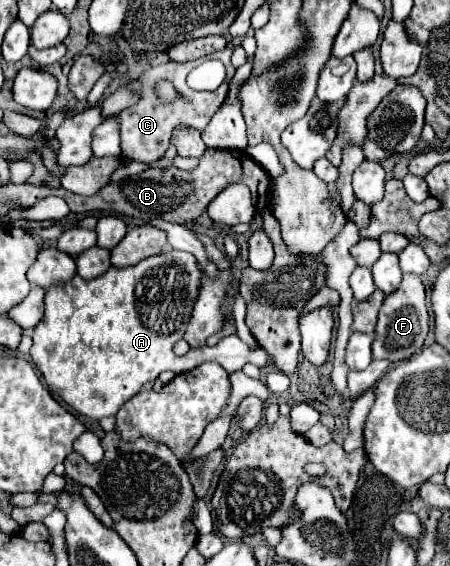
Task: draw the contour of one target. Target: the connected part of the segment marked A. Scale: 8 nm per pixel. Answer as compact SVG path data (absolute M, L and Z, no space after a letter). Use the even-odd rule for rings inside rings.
M171 250L165 254L149 256L129 268L111 266L103 276L93 280L83 280L79 274L75 274L69 282L57 282L57 286L51 286L45 294L45 316L33 330L33 348L29 352L49 390L83 416L101 420L103 416L117 414L117 410L131 396L135 396L145 382L157 380L163 370L181 374L206 361L219 362L227 374L243 370L247 362L255 364L257 368L269 368L269 354L257 344L249 346L239 336L223 338L212 347L190 349L186 356L173 354L171 348L179 338L183 338L183 330L193 312L193 302L197 302L201 278L203 274L199 272L199 264L193 254Z

